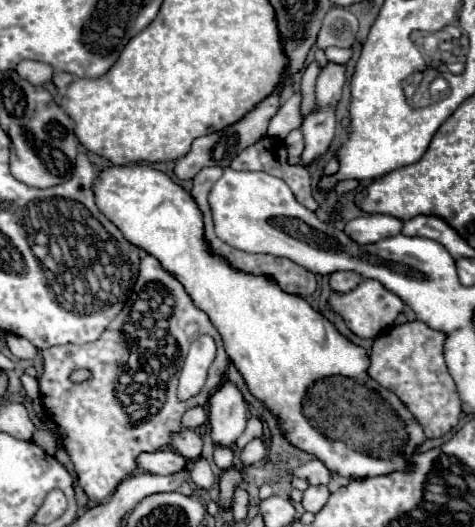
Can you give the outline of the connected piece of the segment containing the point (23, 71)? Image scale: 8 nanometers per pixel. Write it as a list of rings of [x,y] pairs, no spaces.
[[[23,60],[17,66],[17,74],[21,78],[25,78],[27,82],[31,82],[33,86],[45,86],[47,82],[53,80],[53,68],[49,64],[43,62],[33,62],[33,60]]]

